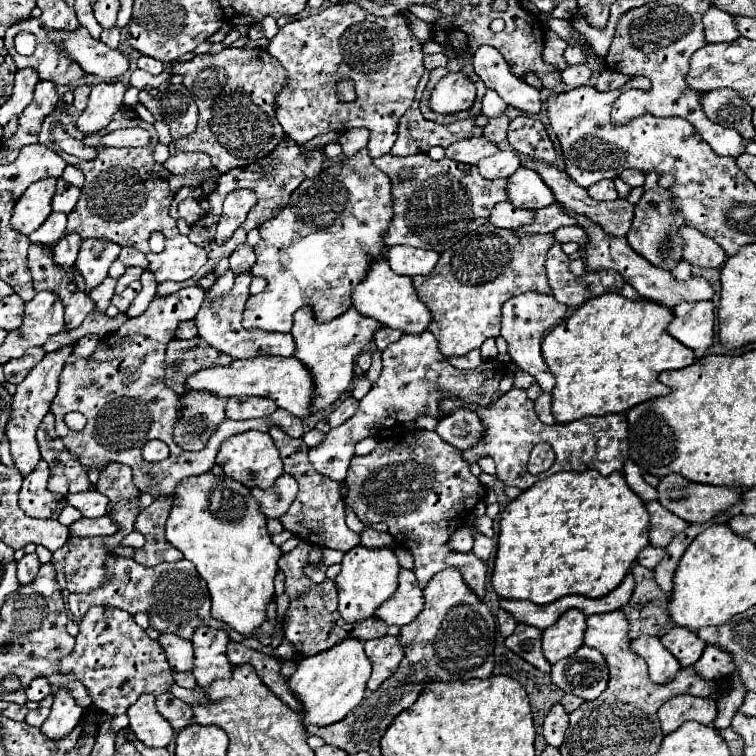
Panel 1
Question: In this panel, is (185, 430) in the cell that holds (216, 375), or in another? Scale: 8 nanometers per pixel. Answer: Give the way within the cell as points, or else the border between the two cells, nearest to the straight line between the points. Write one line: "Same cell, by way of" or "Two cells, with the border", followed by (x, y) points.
Two cells, with the border (184, 393), (188, 394), (192, 391), (207, 391), (210, 392), (210, 395), (215, 395), (221, 397), (222, 399), (227, 399)

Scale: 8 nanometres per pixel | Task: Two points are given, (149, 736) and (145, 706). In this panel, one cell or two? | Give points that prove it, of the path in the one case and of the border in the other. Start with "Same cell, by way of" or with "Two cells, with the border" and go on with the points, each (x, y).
Same cell, by way of (147, 735)

